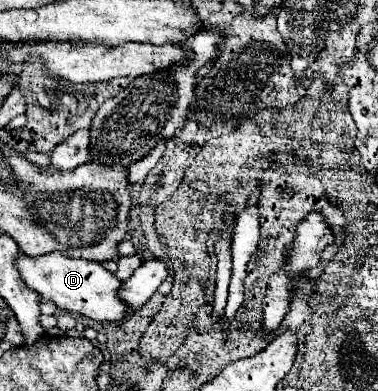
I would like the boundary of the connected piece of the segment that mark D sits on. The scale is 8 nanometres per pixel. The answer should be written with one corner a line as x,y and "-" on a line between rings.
50,252
36,258
20,254
16,258
16,268
28,288
36,290
42,298
52,300
58,308
66,312
82,314
100,322
104,320
114,322
124,318
124,304
120,302
120,298
116,298
120,280
112,272
108,272
102,264
88,260
70,260
64,258
64,254
60,252

